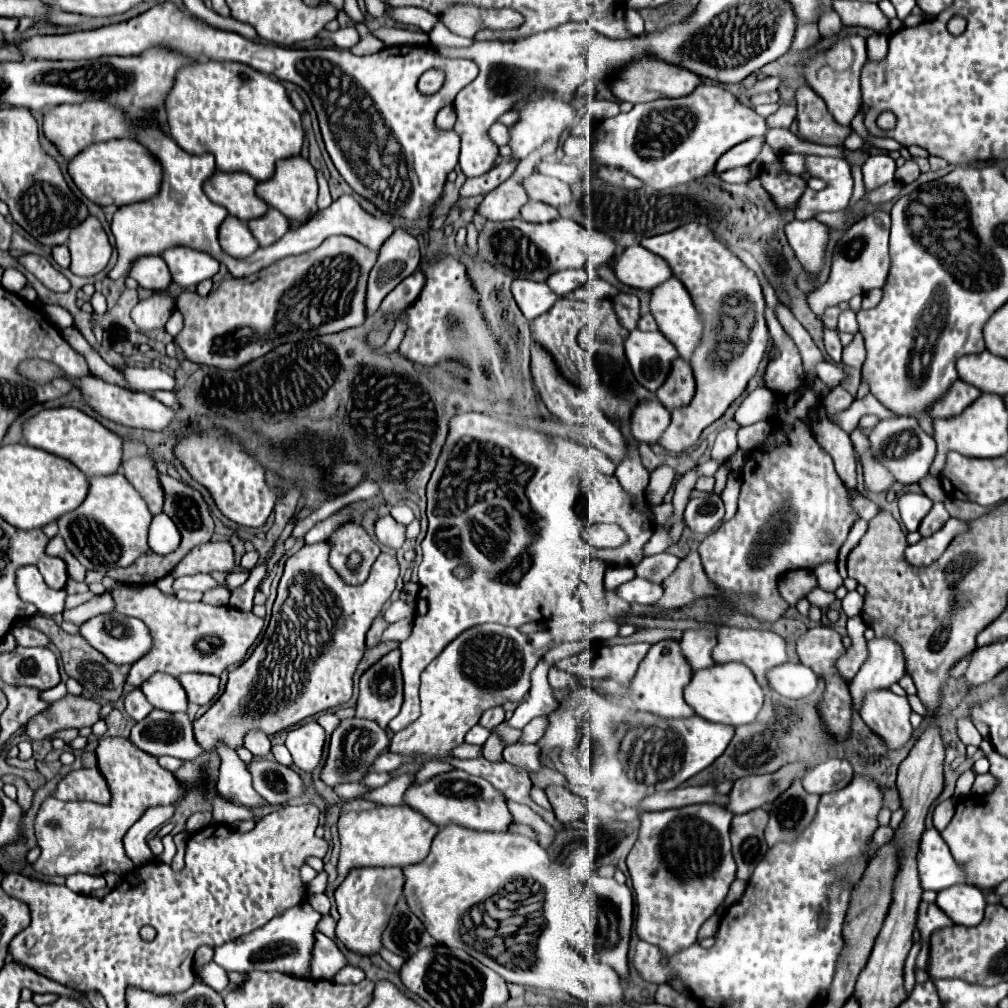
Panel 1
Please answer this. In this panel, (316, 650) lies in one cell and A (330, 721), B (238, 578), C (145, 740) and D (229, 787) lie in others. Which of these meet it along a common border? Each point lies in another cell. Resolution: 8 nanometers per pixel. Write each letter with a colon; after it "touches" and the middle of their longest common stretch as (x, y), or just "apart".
A: touches (324, 712)
B: apart
C: touches (196, 739)
D: touches (223, 743)

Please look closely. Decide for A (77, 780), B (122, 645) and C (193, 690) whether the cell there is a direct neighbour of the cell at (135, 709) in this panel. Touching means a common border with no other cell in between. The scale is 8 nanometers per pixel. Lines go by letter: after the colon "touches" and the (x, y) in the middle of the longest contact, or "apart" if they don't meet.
A: apart
B: apart
C: apart

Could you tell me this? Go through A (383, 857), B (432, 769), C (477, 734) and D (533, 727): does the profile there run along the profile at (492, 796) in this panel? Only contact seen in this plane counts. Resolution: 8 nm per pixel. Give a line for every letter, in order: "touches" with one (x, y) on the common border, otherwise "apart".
A: touches (421, 813)
B: touches (443, 773)
C: apart
D: apart

